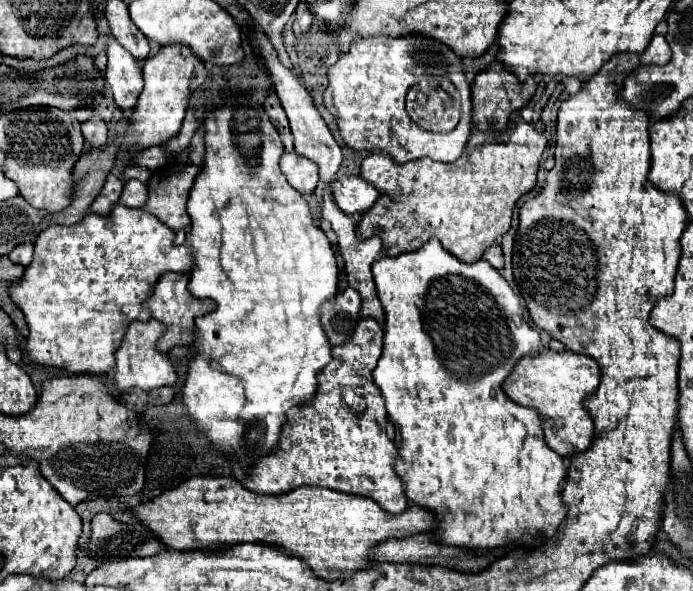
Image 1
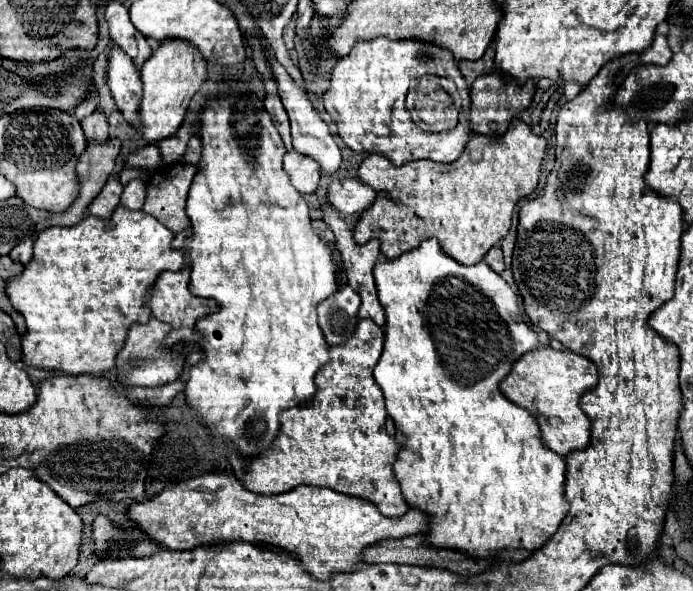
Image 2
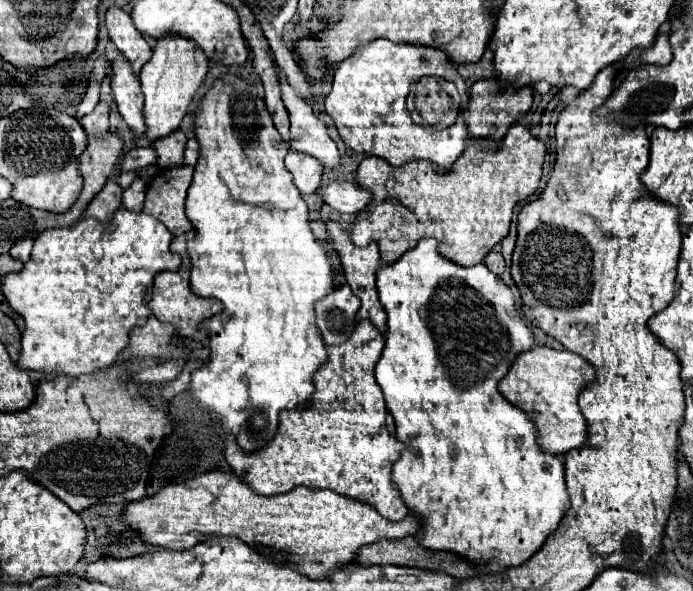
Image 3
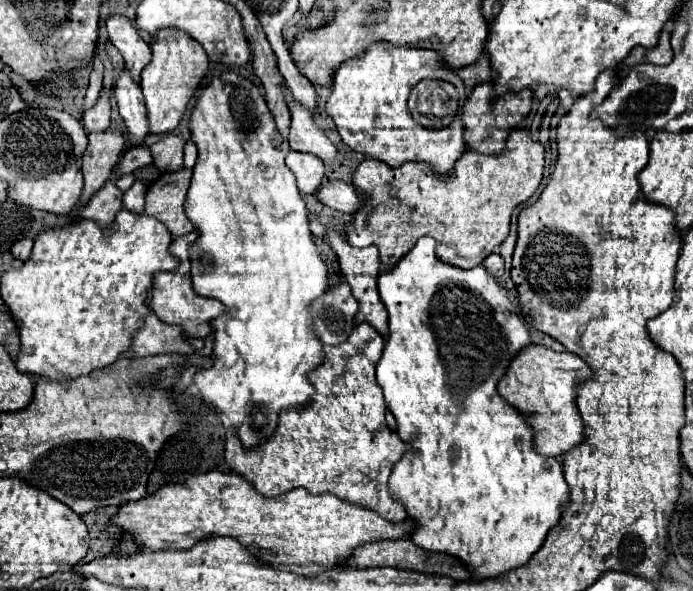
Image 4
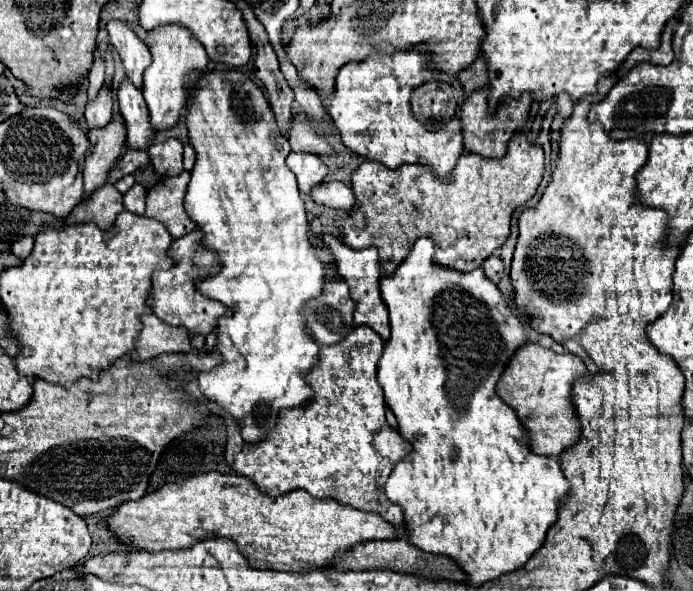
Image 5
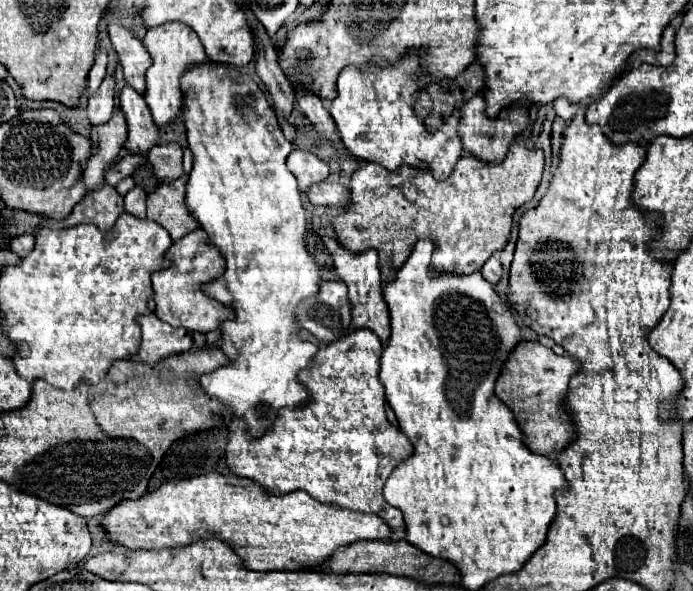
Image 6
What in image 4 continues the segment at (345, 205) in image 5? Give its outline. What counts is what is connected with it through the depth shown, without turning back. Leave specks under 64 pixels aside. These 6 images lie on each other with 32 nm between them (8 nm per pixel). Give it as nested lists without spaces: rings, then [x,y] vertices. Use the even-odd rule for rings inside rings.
[[[334,180],[328,186],[320,186],[316,190],[316,196],[320,198],[322,204],[344,214],[354,214],[364,206],[366,200],[364,194],[360,194],[358,190],[354,190],[352,184],[346,184],[342,180]]]

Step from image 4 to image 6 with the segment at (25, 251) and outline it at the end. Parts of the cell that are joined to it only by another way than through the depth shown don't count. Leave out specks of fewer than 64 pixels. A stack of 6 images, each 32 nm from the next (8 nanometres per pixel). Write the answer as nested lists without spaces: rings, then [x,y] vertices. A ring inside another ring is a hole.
[[[30,234],[18,236],[16,240],[10,242],[10,250],[12,250],[14,254],[18,254],[20,258],[28,256],[28,254],[32,252],[32,248],[34,248],[34,236],[30,236]]]

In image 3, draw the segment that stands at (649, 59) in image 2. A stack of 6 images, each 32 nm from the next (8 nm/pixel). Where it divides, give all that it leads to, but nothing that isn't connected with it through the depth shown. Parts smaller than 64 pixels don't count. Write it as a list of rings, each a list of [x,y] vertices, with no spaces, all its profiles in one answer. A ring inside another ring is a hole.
[[[658,34],[654,46],[646,48],[640,52],[640,62],[642,64],[668,64],[672,60],[672,50],[668,44],[668,34]]]

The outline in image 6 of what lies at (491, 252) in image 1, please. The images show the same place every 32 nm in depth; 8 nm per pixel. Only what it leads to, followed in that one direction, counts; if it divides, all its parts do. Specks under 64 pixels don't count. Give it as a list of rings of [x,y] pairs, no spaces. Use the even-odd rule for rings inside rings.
[[[492,256],[490,260],[486,260],[486,264],[482,266],[482,274],[486,274],[488,282],[498,284],[498,280],[502,276],[502,264],[500,264],[500,260],[496,256]]]

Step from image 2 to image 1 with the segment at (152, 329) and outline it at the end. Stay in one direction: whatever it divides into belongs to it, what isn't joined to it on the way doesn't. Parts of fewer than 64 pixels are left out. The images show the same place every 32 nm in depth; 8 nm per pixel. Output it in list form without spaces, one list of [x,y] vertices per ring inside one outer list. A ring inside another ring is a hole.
[[[154,318],[148,322],[132,322],[128,326],[126,336],[122,338],[120,348],[116,350],[116,372],[112,376],[114,386],[120,392],[128,392],[132,388],[142,388],[142,390],[156,390],[162,386],[172,386],[176,382],[176,370],[170,362],[168,356],[160,354],[154,344],[158,340],[158,336],[164,332],[166,328],[156,322]]]

